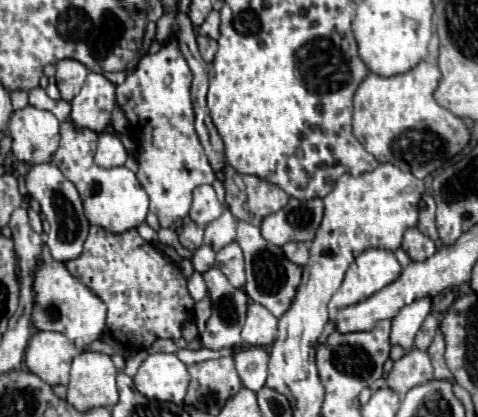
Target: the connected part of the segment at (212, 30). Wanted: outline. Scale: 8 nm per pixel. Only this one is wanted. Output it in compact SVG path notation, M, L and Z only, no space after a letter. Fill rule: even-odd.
M213 10L213 12L207 16L207 20L197 28L197 32L199 32L201 36L209 36L209 38L217 40L217 38L219 38L219 12Z

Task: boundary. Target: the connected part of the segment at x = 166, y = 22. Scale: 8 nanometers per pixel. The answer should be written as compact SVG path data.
M165 12L165 14L157 20L157 40L159 40L161 44L165 44L165 42L171 38L175 16L177 16L177 12Z

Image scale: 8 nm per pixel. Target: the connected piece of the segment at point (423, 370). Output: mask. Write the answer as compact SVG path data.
M417 348L409 350L403 358L393 364L393 370L387 376L389 388L393 388L399 396L407 394L411 388L433 380L433 368L427 352Z

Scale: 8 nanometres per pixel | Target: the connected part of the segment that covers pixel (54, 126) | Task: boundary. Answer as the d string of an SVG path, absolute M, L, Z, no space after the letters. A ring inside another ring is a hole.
M33 106L17 110L9 120L9 136L13 138L13 154L25 164L51 162L59 146L59 120Z

